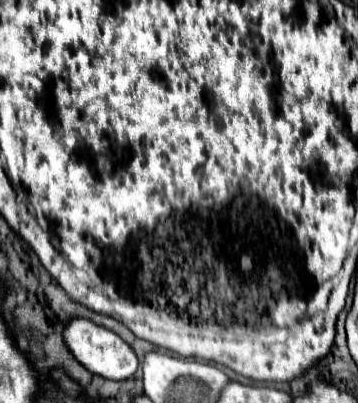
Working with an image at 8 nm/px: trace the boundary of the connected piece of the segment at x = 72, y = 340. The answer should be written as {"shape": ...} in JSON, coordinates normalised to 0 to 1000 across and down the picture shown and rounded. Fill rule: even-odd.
{"shape":[[[229,787],[196,792],[179,811],[173,836],[179,836],[184,861],[207,881],[207,891],[263,931],[279,931],[279,935],[313,940],[313,945],[335,945],[335,940],[369,935],[374,921],[385,916],[385,891],[380,891],[380,876],[369,871],[369,861],[358,851],[346,851],[324,826],[257,801],[251,792],[229,792]]]}

